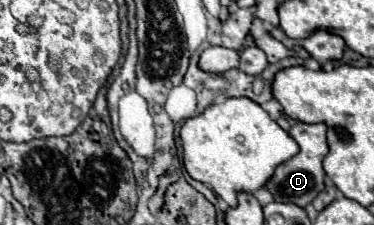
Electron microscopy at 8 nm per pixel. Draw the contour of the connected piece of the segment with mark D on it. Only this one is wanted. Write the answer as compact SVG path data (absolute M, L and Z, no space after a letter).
M296 122L290 130L290 136L298 142L300 154L290 158L288 162L280 164L272 176L272 180L266 184L266 188L272 192L276 202L292 202L296 206L308 206L322 190L324 190L324 170L322 160L328 154L328 142L326 142L326 124L304 124Z

